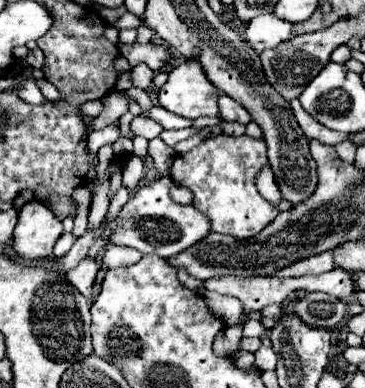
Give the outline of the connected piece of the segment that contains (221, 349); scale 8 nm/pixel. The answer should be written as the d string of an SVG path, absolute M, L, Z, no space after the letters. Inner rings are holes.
M242 322L238 326L230 326L230 328L224 328L216 340L214 340L214 354L216 356L230 356L232 352L238 350L238 342L242 338Z

